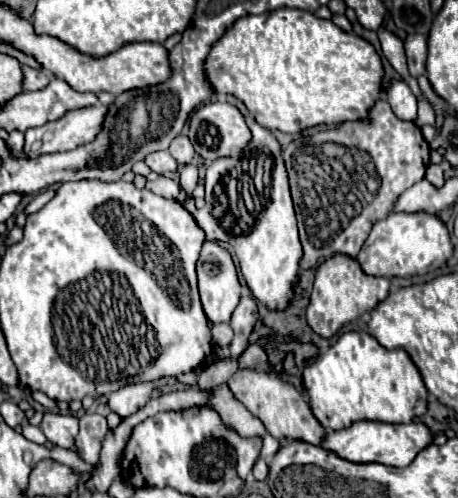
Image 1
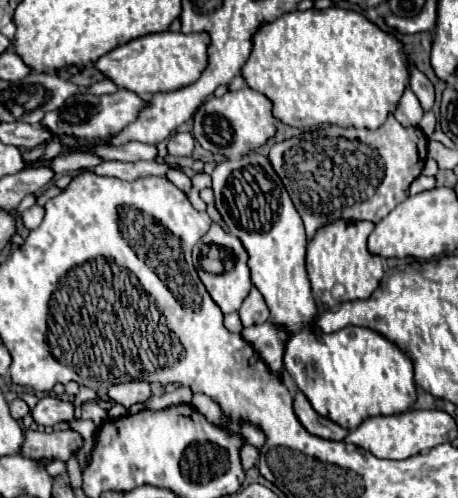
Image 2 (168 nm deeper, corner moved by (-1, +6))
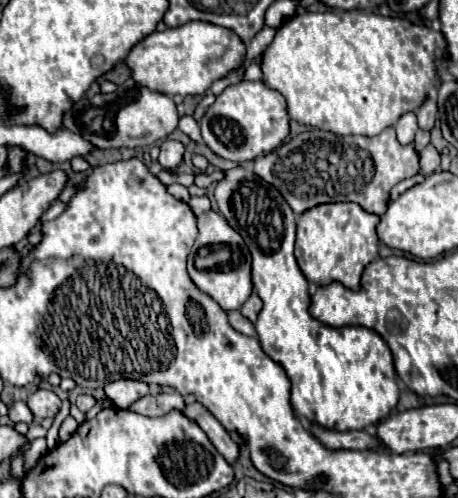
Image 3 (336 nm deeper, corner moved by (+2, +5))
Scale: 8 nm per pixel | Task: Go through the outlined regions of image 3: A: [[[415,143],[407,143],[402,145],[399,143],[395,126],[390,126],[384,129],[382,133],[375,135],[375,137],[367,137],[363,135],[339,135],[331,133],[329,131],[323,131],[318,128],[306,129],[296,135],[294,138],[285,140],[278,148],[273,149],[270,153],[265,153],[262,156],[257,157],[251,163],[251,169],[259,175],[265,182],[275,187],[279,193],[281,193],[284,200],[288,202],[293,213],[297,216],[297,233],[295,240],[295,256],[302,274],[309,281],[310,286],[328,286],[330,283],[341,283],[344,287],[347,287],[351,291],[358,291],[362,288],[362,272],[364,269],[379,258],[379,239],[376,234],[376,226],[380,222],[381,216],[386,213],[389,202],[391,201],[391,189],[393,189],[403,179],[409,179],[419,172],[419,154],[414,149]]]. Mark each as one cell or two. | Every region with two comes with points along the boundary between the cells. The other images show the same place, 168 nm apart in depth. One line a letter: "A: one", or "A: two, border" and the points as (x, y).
A: two, border (297, 216), (318, 204), (336, 202), (357, 203), (365, 211), (380, 216)

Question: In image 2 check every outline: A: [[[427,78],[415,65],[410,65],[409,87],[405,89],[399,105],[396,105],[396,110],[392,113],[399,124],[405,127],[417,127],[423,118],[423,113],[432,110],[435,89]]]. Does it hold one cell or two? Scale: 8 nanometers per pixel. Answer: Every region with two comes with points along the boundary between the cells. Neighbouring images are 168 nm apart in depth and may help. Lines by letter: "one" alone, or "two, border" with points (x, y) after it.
A: two, border (407, 87), (417, 98), (424, 111)

